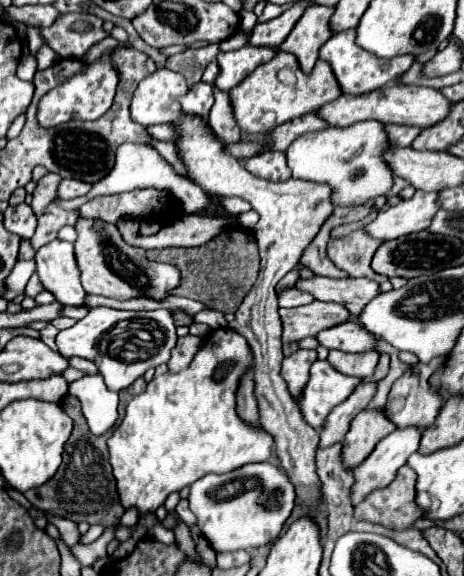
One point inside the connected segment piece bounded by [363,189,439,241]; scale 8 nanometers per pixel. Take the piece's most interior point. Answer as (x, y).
(413, 215)

